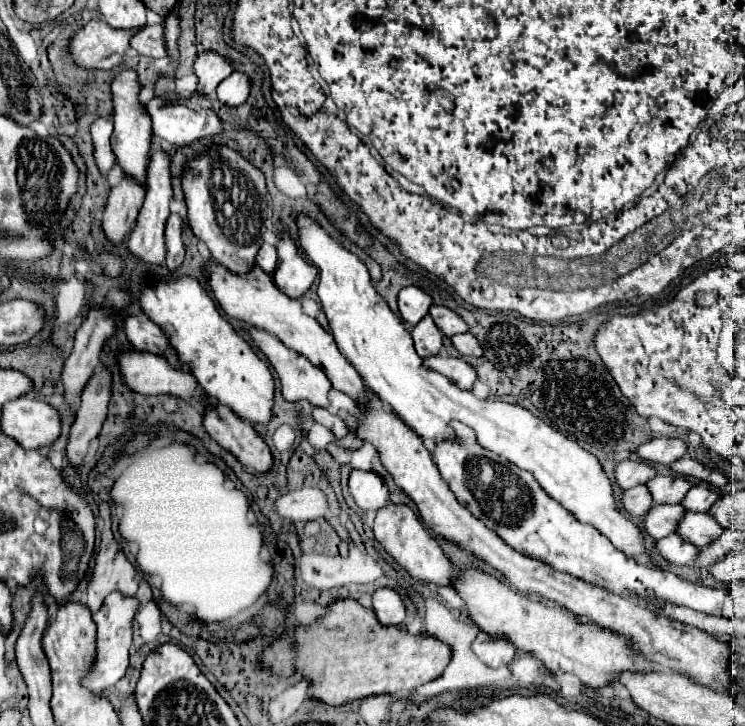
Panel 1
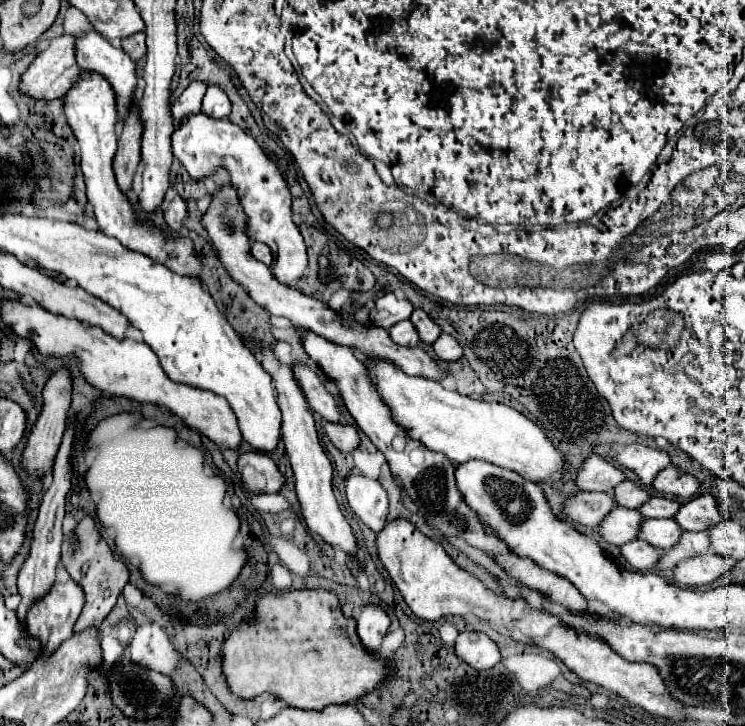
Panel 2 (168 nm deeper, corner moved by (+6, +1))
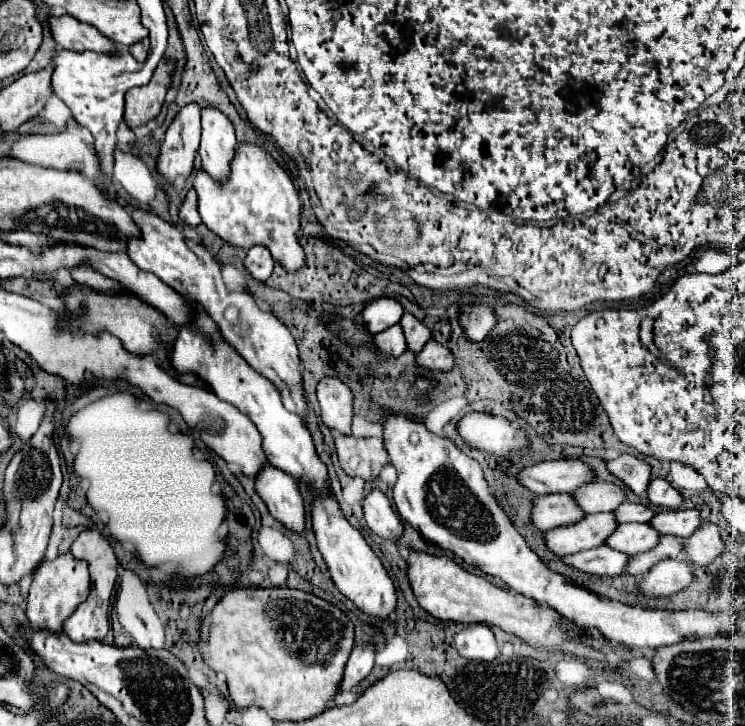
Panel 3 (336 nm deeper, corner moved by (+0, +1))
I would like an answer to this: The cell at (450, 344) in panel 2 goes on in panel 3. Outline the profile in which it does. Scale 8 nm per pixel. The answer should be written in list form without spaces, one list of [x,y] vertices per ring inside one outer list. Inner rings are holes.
[[[428,341],[416,355],[416,365],[422,369],[450,371],[454,367],[454,355],[436,341]]]

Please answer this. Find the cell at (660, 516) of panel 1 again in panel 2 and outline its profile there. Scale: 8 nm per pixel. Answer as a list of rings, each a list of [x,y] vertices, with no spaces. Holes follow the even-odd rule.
[[[616,507],[600,525],[602,537],[608,543],[614,545],[624,545],[632,539],[638,539],[640,535],[640,525],[644,523],[644,517],[640,517],[638,509],[624,509]]]

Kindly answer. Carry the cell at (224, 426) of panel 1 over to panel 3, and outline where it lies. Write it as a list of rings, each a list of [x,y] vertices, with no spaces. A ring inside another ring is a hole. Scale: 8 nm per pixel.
[[[266,465],[256,477],[256,493],[262,497],[274,519],[278,519],[286,529],[304,535],[304,501],[294,477],[272,465]]]

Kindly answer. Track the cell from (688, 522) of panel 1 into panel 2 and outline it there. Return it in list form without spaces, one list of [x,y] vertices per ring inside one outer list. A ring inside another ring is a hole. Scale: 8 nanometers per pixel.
[[[646,519],[642,523],[642,533],[640,539],[648,541],[654,547],[660,547],[662,551],[668,551],[672,545],[676,545],[676,541],[680,541],[680,537],[684,535],[684,531],[680,531],[680,525],[676,525],[676,519]]]

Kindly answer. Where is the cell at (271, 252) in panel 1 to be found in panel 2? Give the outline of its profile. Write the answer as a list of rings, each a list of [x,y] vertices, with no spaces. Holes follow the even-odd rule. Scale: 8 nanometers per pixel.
[[[254,241],[254,243],[252,243],[250,253],[252,253],[252,255],[258,259],[258,261],[262,261],[264,265],[270,265],[270,263],[272,263],[272,253],[270,253],[270,249],[268,249],[264,243]]]

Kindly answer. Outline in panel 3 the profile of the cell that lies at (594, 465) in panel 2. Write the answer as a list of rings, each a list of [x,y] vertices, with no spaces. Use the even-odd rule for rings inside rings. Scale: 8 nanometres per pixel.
[[[542,461],[522,469],[516,475],[518,483],[534,495],[572,493],[588,481],[594,481],[592,469],[582,461]]]

